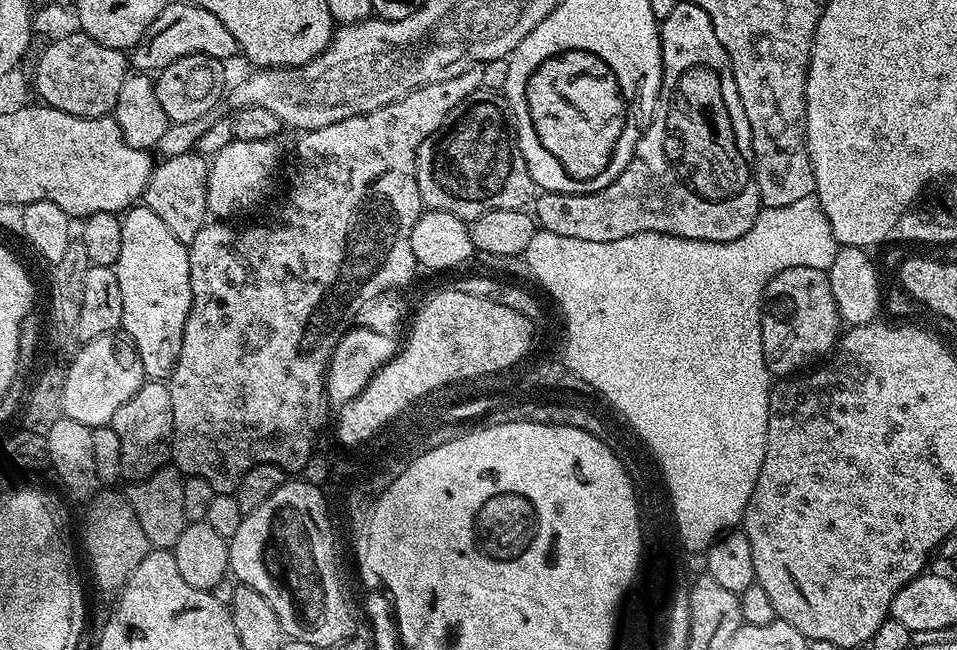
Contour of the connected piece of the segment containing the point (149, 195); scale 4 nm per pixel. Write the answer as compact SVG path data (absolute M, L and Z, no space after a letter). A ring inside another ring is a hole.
M193 150L188 153L178 154L177 156L167 157L164 161L164 165L158 170L158 174L154 174L154 178L148 187L146 193L146 203L148 207L154 210L154 214L158 214L158 218L162 218L162 222L166 222L166 226L170 226L172 233L186 246L191 245L194 238L198 238L198 230L202 230L202 222L206 222L206 218L213 211L213 171L213 161L209 159L207 155Z

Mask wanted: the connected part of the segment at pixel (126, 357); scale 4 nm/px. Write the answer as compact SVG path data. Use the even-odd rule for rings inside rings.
M123 326L107 328L79 341L79 348L64 379L64 412L74 418L82 418L82 422L90 425L109 423L116 411L126 406L126 402L130 402L130 398L134 398L134 394L141 392L149 383L150 369L134 334Z

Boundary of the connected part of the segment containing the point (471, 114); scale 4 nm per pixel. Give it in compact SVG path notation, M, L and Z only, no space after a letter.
M482 86L470 94L470 98L462 98L462 102L450 110L439 130L429 136L422 146L420 185L429 205L449 208L465 218L475 218L494 206L514 206L527 201L527 196L534 192L534 185L510 135L508 103L500 92L489 92Z

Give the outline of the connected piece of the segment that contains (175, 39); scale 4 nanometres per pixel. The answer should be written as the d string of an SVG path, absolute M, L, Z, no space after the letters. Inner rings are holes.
M170 2L154 22L150 22L150 30L137 42L130 52L130 64L137 73L155 74L170 62L178 58L186 58L190 54L206 54L221 62L228 62L232 55L237 55L238 49L234 42L234 34L210 14L210 10L202 10L202 6L194 6L190 2L176 4Z

